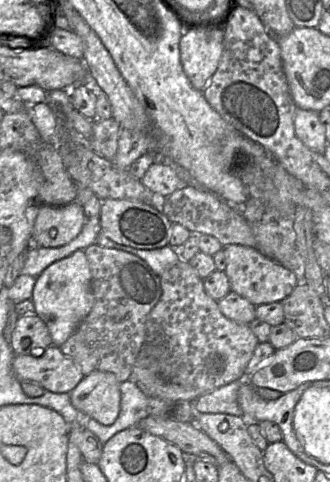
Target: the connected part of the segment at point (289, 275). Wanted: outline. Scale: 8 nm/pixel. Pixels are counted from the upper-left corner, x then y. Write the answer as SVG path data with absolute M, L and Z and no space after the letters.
M232 244L223 249L227 261L224 271L229 279L231 291L246 298L255 306L281 302L298 284L298 276L295 272L265 256L257 248Z

